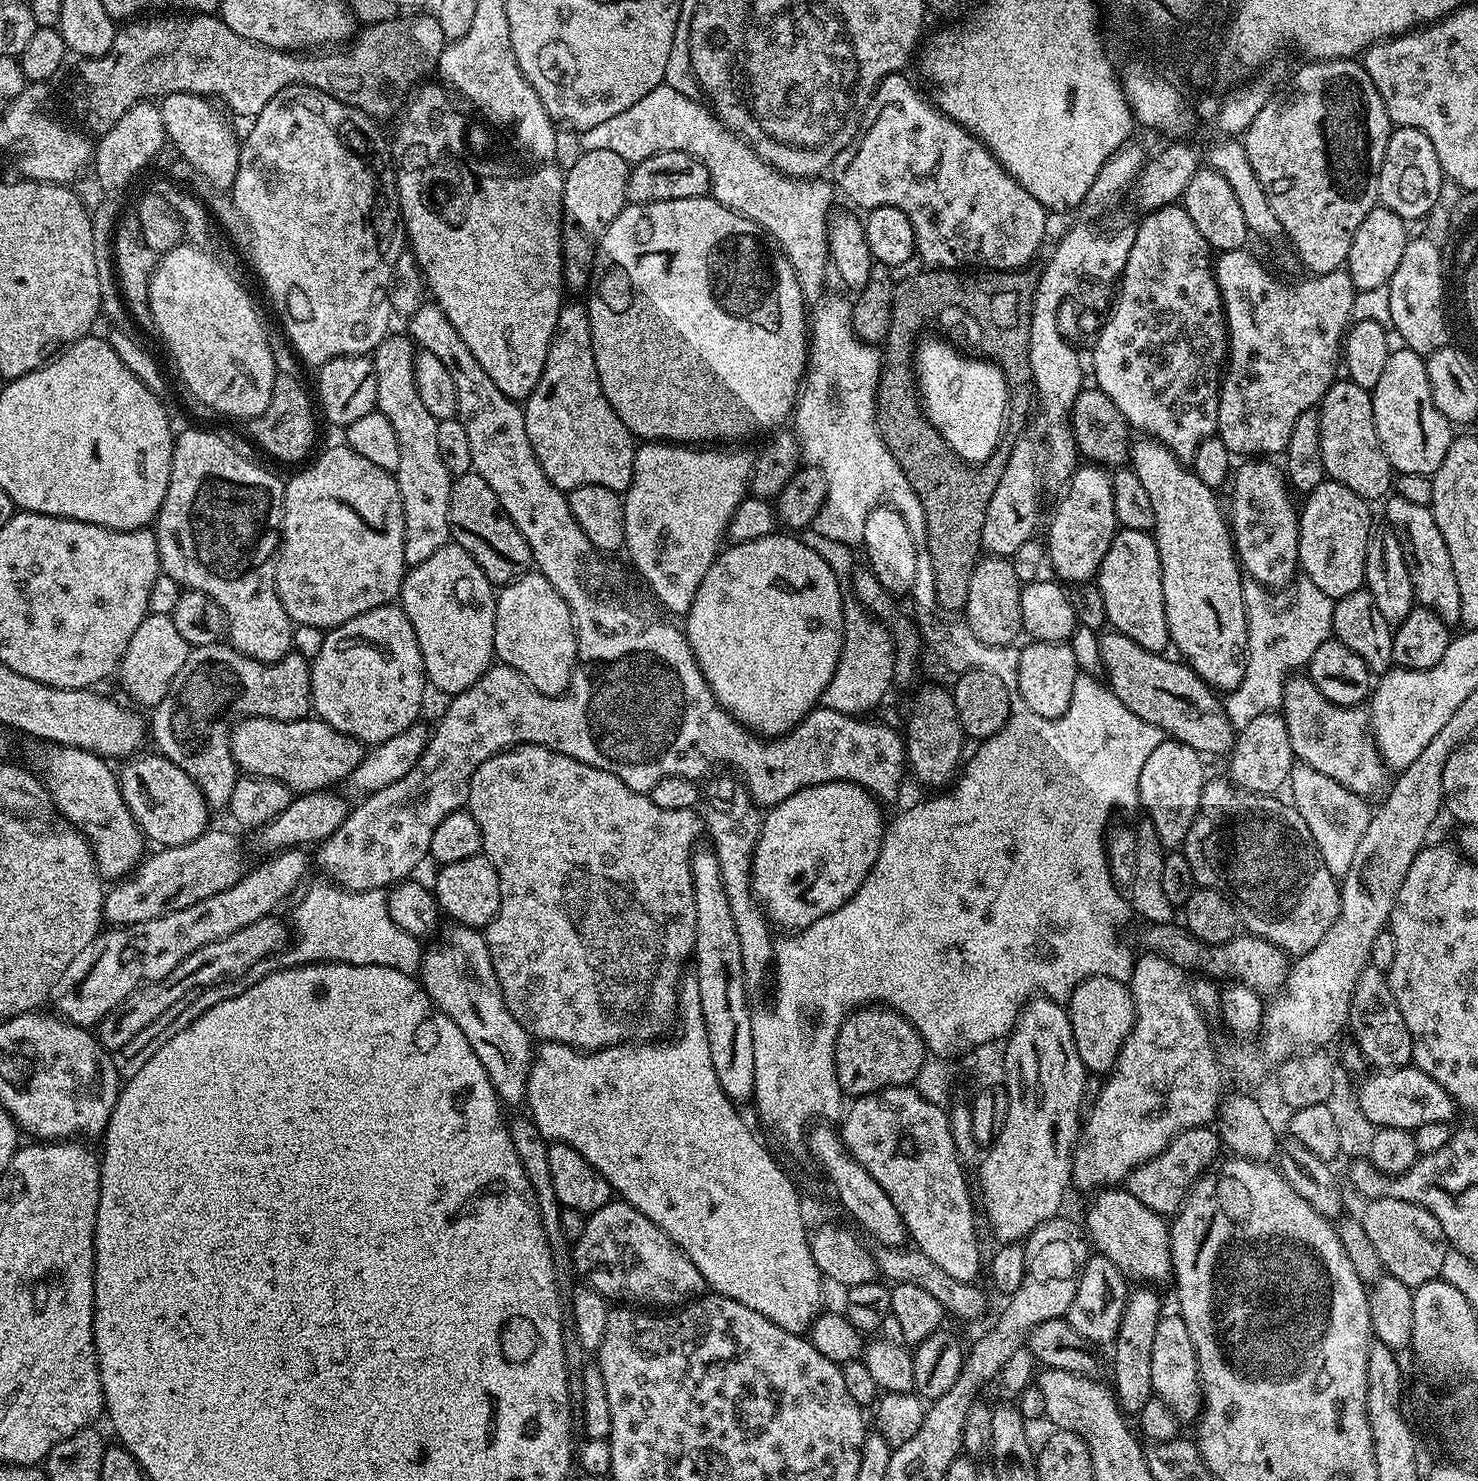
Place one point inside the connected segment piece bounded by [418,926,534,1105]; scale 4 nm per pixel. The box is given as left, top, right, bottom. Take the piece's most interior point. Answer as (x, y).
(457, 973)

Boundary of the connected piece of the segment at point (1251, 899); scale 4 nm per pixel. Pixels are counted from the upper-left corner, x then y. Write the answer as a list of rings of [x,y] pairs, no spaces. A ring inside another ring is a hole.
[[[1205,779],[1204,789],[1202,790],[1202,802],[1200,803],[1200,812],[1196,815],[1196,820],[1190,826],[1186,834],[1182,851],[1184,857],[1190,862],[1190,870],[1194,874],[1197,885],[1201,888],[1213,888],[1216,892],[1221,892],[1232,901],[1232,907],[1236,910],[1239,923],[1244,924],[1249,933],[1253,936],[1260,936],[1266,942],[1284,949],[1289,957],[1296,958],[1308,951],[1310,948],[1316,948],[1322,942],[1322,938],[1334,926],[1334,922],[1340,914],[1340,889],[1338,887],[1337,877],[1333,876],[1332,871],[1326,866],[1326,862],[1320,856],[1316,848],[1316,843],[1312,840],[1310,826],[1306,822],[1304,812],[1301,809],[1291,808],[1288,804],[1276,800],[1272,794],[1257,794],[1254,792],[1244,792],[1235,784],[1224,780]]]

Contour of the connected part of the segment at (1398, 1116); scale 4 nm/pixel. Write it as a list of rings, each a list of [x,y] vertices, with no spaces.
[[[1415,1066],[1390,1073],[1373,1073],[1357,1089],[1357,1100],[1364,1116],[1376,1128],[1406,1129],[1415,1132],[1422,1126],[1452,1122],[1456,1103],[1444,1087]]]

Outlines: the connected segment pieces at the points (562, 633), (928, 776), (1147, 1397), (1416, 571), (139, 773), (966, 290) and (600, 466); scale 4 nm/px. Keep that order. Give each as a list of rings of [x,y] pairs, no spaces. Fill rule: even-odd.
[[[533,570],[513,584],[505,584],[499,589],[494,622],[494,650],[495,659],[499,663],[509,664],[518,670],[528,687],[538,690],[544,696],[561,696],[567,690],[572,668],[576,664],[576,627],[562,594],[558,594],[558,590],[554,590],[554,586],[550,586],[550,582],[546,582],[546,578],[539,572]]]
[[[932,684],[929,688],[919,689],[916,692],[919,704],[915,704],[915,717],[906,720],[906,764],[912,772],[924,784],[932,788],[940,788],[943,784],[951,785],[957,779],[962,768],[963,746],[966,741],[962,726],[958,722],[958,710],[954,706],[954,698],[947,687],[939,688]]]
[[[1140,1286],[1129,1295],[1128,1304],[1122,1314],[1122,1322],[1118,1326],[1118,1334],[1112,1352],[1112,1380],[1116,1402],[1124,1414],[1139,1414],[1148,1403],[1154,1400],[1152,1383],[1150,1382],[1150,1358],[1154,1354],[1154,1330],[1158,1330],[1158,1322],[1162,1318],[1160,1312],[1159,1291],[1148,1286]]]
[[[1395,494],[1387,497],[1384,506],[1387,527],[1392,528],[1394,534],[1398,534],[1398,542],[1402,542],[1416,604],[1438,614],[1446,625],[1459,625],[1462,598],[1458,594],[1458,578],[1454,578],[1454,562],[1450,562],[1450,550],[1446,550],[1442,530],[1438,530],[1438,522],[1434,522],[1431,507],[1417,506]]]
[[[137,754],[131,757],[123,765],[125,768],[119,769],[118,772],[120,794],[134,818],[134,822],[140,828],[141,833],[151,843],[153,840],[156,846],[173,848],[179,844],[194,842],[194,838],[198,838],[204,832],[209,831],[210,828],[210,824],[208,824],[210,809],[208,803],[204,801],[204,795],[198,790],[198,786],[184,770],[178,770],[178,766],[174,766],[174,762],[170,762],[166,757],[159,754],[151,754],[152,756],[144,755]]]
[[[960,270],[923,271],[917,276],[904,276],[901,280],[899,277],[893,283],[890,322],[896,324],[896,330],[924,330],[927,324],[940,324],[945,337],[972,336],[975,351],[998,365],[1008,386],[1014,386],[1010,398],[1018,398],[1018,402],[1015,402],[1016,406],[1008,406],[1006,422],[1014,422],[1017,434],[1023,437],[1030,398],[1034,396],[1028,347],[1037,273],[1028,272],[1032,270],[980,270],[975,274],[965,274]]]
[[[587,303],[561,304],[542,378],[522,407],[526,438],[530,438],[538,462],[555,488],[567,494],[578,486],[597,484],[621,494],[627,492],[638,444],[606,402],[594,362]]]

